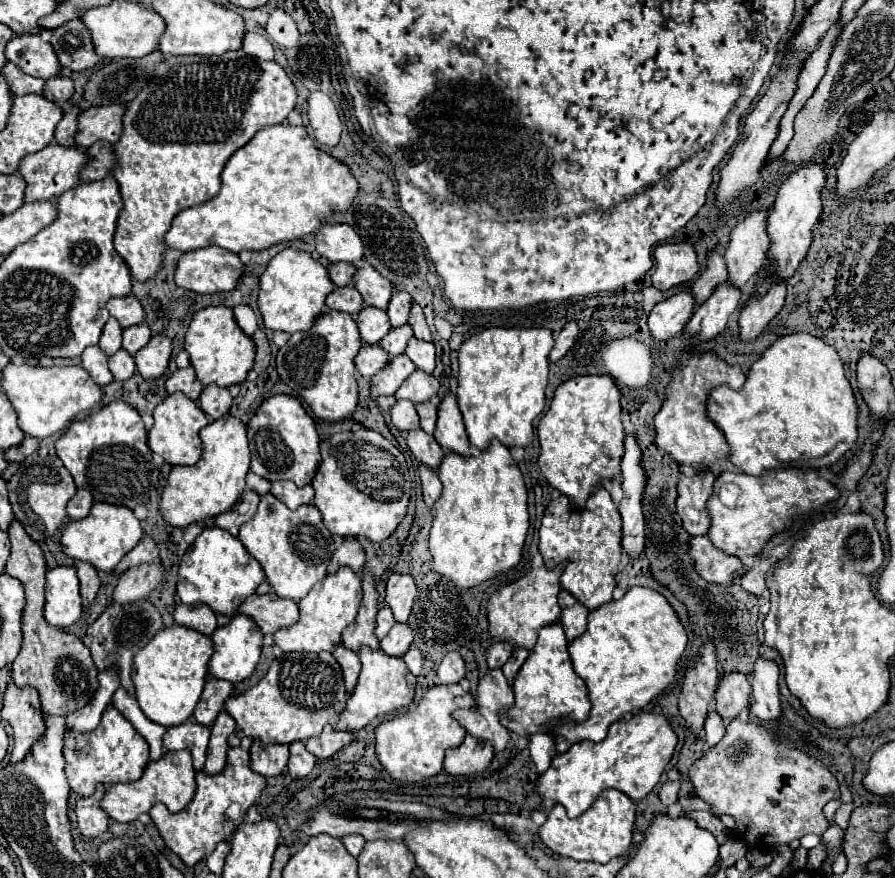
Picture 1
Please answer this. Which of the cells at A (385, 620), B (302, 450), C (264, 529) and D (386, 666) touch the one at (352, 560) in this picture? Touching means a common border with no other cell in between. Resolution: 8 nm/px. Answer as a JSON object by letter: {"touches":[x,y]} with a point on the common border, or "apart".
{"A":"apart","B":"apart","C":{"touches":[330,560]},"D":"apart"}

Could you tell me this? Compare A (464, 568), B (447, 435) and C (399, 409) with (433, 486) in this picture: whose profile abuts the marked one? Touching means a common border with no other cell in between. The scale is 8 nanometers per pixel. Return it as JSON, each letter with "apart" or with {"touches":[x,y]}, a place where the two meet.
{"A":{"touches":[441,489]},"B":"apart","C":"apart"}

